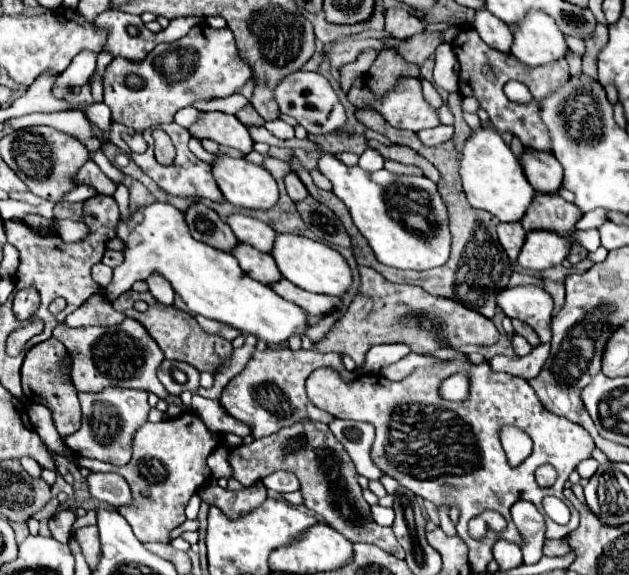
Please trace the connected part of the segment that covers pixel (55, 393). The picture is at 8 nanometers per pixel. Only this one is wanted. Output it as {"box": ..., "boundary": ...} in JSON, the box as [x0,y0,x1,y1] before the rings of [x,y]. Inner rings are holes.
{"box":[22,338,80,436],"boundary":[[[48,338],[42,344],[32,346],[26,352],[24,364],[22,364],[22,388],[24,388],[24,396],[30,402],[42,404],[46,408],[50,408],[56,430],[60,436],[68,436],[72,432],[76,432],[80,428],[80,400],[78,400],[78,392],[70,382],[66,382],[66,374],[62,374],[62,366],[66,366],[66,358],[68,352],[64,348],[62,342],[58,342],[56,338]]]}

